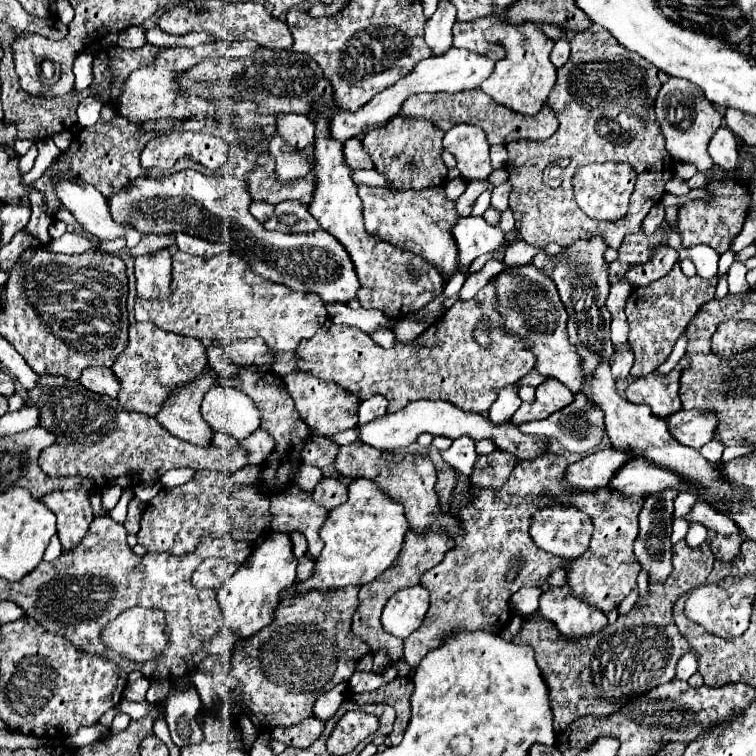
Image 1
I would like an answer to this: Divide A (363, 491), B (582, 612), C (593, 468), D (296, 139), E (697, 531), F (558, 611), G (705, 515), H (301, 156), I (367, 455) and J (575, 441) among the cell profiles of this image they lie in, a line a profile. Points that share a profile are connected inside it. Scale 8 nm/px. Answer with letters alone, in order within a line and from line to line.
A
B F
C
D
E
G
H
I
J

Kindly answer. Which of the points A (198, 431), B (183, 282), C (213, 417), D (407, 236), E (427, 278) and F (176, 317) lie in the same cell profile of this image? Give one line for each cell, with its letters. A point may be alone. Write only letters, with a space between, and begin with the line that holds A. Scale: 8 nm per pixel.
A
B F
C
D
E

